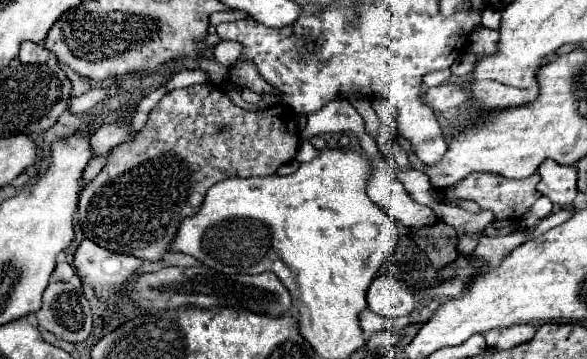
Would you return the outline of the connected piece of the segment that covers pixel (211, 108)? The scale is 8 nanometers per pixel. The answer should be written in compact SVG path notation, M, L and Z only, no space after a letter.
M215 83L191 85L185 89L169 91L149 113L147 125L135 135L135 139L113 147L107 155L107 163L101 169L101 173L81 191L81 229L85 237L89 237L91 241L109 251L133 255L153 263L161 261L161 257L171 251L169 245L173 243L173 237L177 237L177 225L181 225L185 217L193 217L193 213L197 213L211 185L231 175L273 175L277 167L295 159L297 147L297 115L285 103L273 105L263 111L241 109Z

